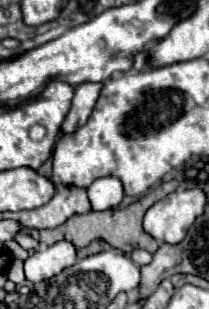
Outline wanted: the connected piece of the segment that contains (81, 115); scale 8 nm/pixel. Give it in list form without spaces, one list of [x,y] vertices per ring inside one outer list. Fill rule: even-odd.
[[[81,83],[75,89],[73,105],[71,105],[67,119],[63,123],[63,133],[73,133],[77,127],[81,127],[89,119],[93,107],[97,103],[101,87],[103,87],[103,83]]]

